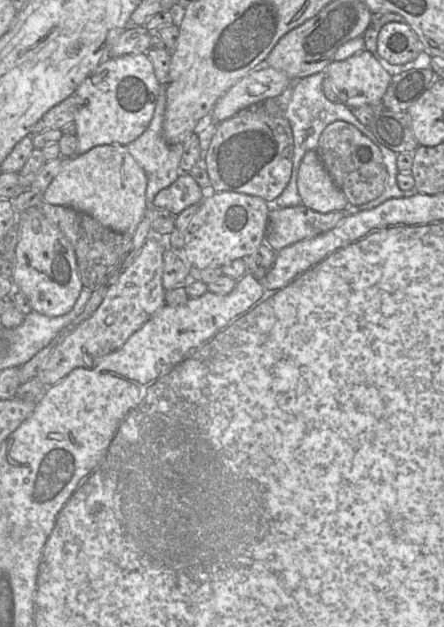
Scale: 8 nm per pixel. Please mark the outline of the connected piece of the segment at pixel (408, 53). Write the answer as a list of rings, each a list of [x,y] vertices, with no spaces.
[[[388,22],[378,34],[377,52],[392,65],[411,62],[422,50],[417,34],[407,23]]]

